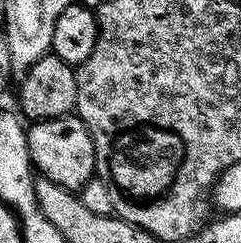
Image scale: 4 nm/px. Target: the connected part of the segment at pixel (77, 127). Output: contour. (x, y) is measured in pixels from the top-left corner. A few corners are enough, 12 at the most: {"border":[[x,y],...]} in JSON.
{"border":[[76,116],[28,127],[40,177],[74,192],[95,177],[93,137]]}

